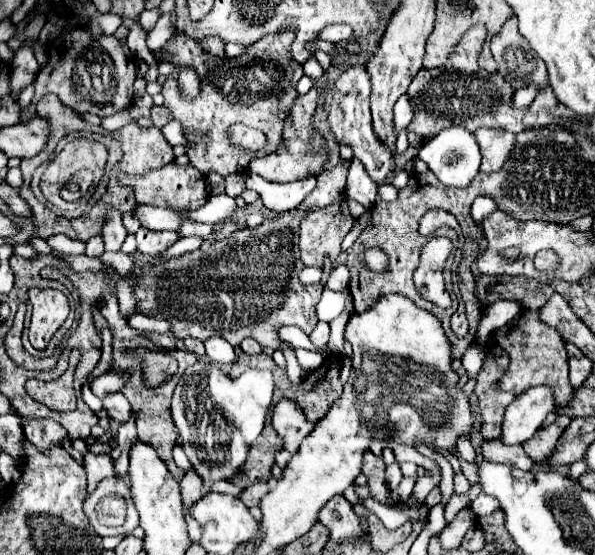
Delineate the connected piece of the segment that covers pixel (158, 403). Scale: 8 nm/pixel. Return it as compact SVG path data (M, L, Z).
M146 337L112 339L112 365L110 365L110 371L118 371L118 369L122 369L122 371L128 371L128 373L130 373L128 379L126 379L126 383L124 383L124 387L120 389L120 393L130 401L130 405L132 405L132 413L136 415L138 439L140 439L142 443L146 443L146 445L152 445L152 449L158 453L158 457L166 463L166 467L168 467L168 471L172 473L172 477L174 477L176 481L182 481L184 471L178 469L176 463L174 463L174 459L172 459L172 449L174 449L174 445L176 445L178 431L176 431L176 425L172 423L172 417L170 417L170 399L172 399L172 391L174 391L178 379L182 377L184 369L190 367L190 365L194 365L196 357L194 357L190 351L176 349L176 353L172 353L172 355L174 355L176 361L178 361L178 373L176 373L170 381L166 381L164 385L160 385L158 389L148 389L148 387L144 387L144 381L142 381L142 377L140 377L140 371L138 371L138 369L132 369L132 363L134 363L136 359L124 357L124 361L122 361L122 359L116 361L116 349L124 349L124 347L126 347L126 349L132 349L132 347L148 347L148 349L152 349L152 351L160 351L160 349L158 349L150 339L146 339Z

